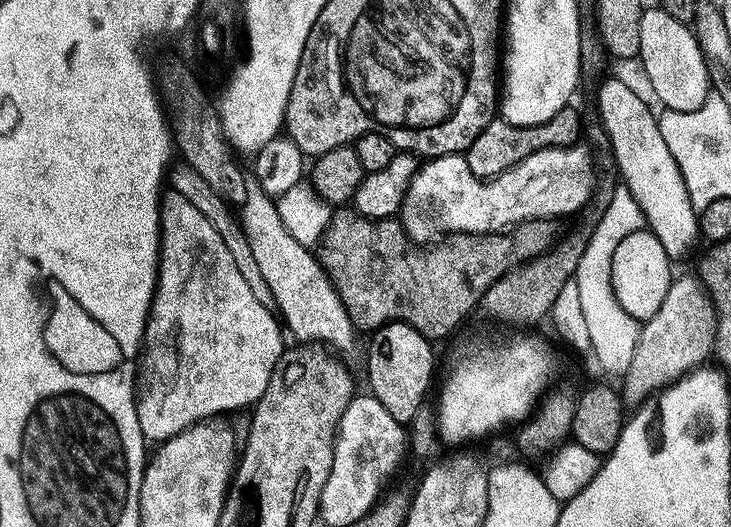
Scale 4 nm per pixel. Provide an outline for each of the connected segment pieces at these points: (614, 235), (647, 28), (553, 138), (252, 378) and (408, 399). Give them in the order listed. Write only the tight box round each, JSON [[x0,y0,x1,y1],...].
[[574,186,644,374],[639,6,710,111],[466,106,581,178],[136,191,286,442],[368,323,436,426]]

